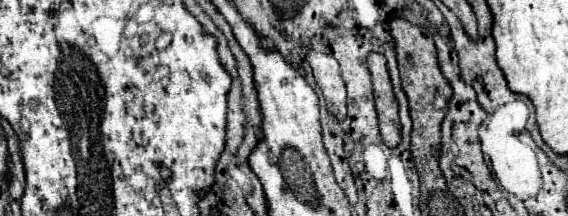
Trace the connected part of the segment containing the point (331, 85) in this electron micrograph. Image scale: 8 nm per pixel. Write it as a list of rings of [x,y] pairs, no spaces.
[[[309,51],[305,59],[311,65],[315,81],[321,87],[323,95],[345,95],[345,85],[339,75],[339,63],[331,55]]]

